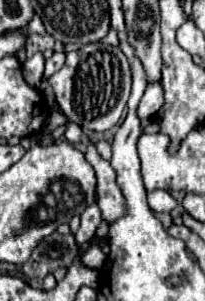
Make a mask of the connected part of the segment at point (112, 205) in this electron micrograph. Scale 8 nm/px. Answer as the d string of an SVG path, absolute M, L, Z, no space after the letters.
M89 142L85 158L97 172L97 194L99 194L99 204L97 206L99 206L105 222L111 224L113 220L117 220L127 210L125 208L125 198L123 198L123 194L121 194L121 190L115 182L115 170L111 168L111 164L107 160L103 160L99 156L93 142Z

